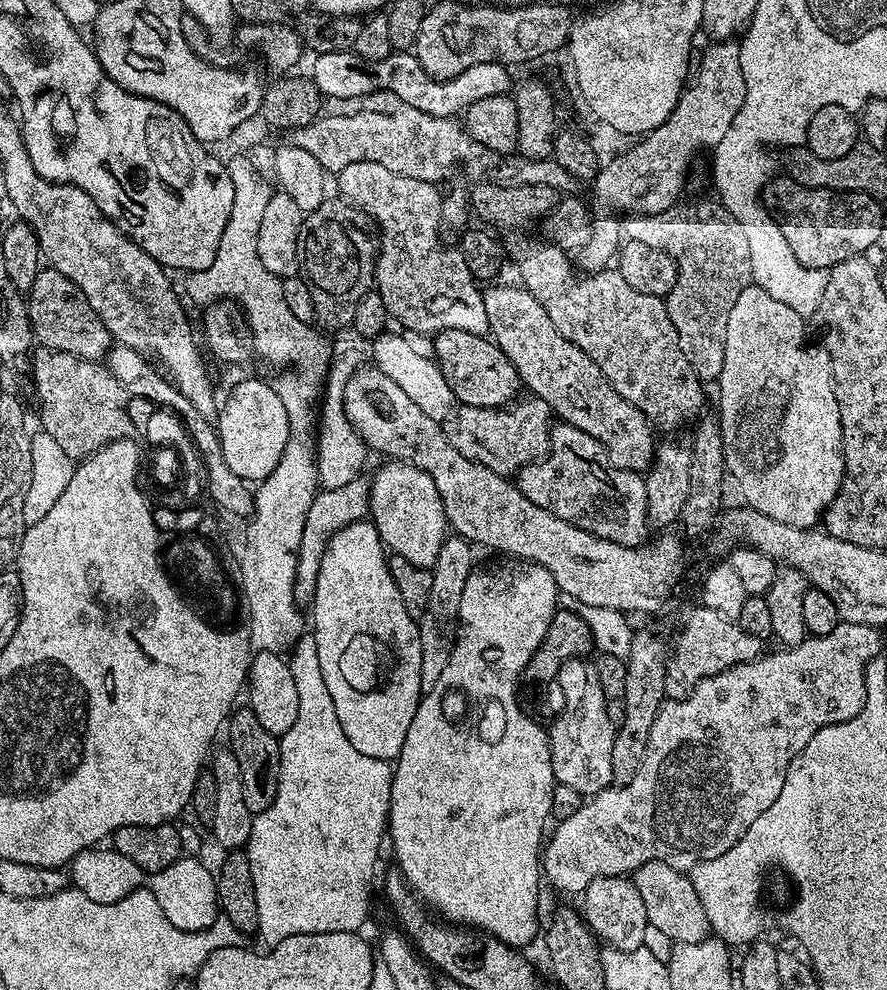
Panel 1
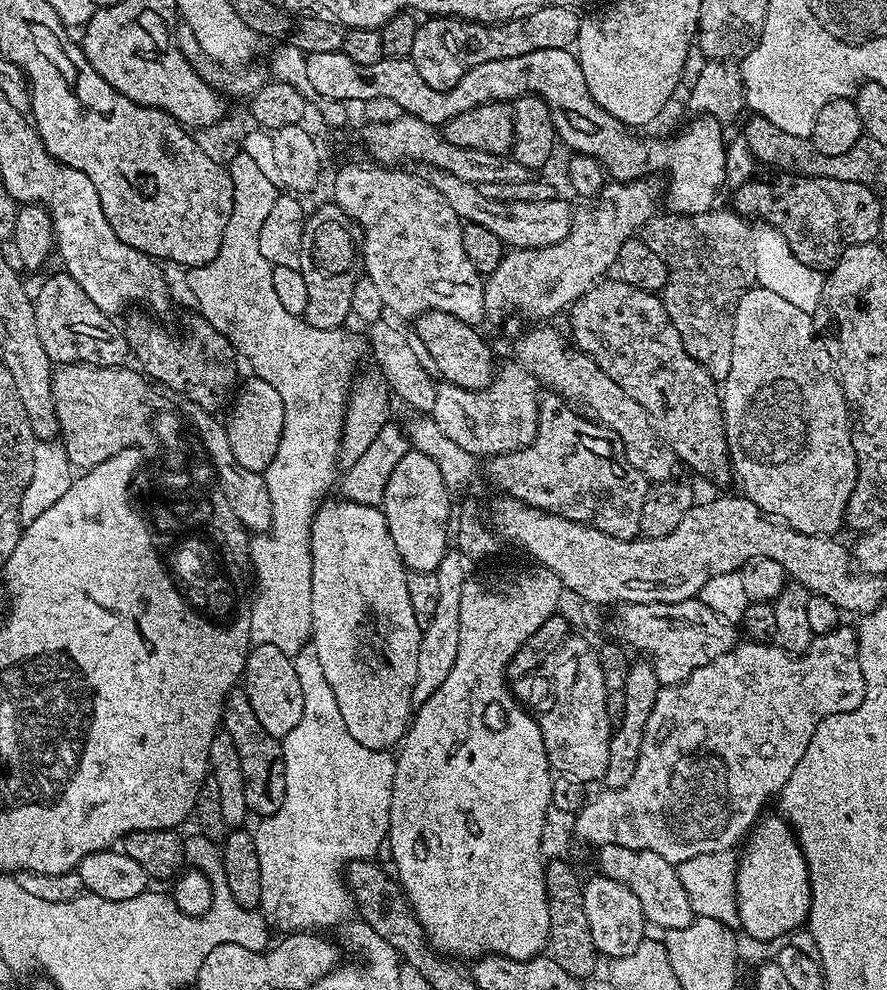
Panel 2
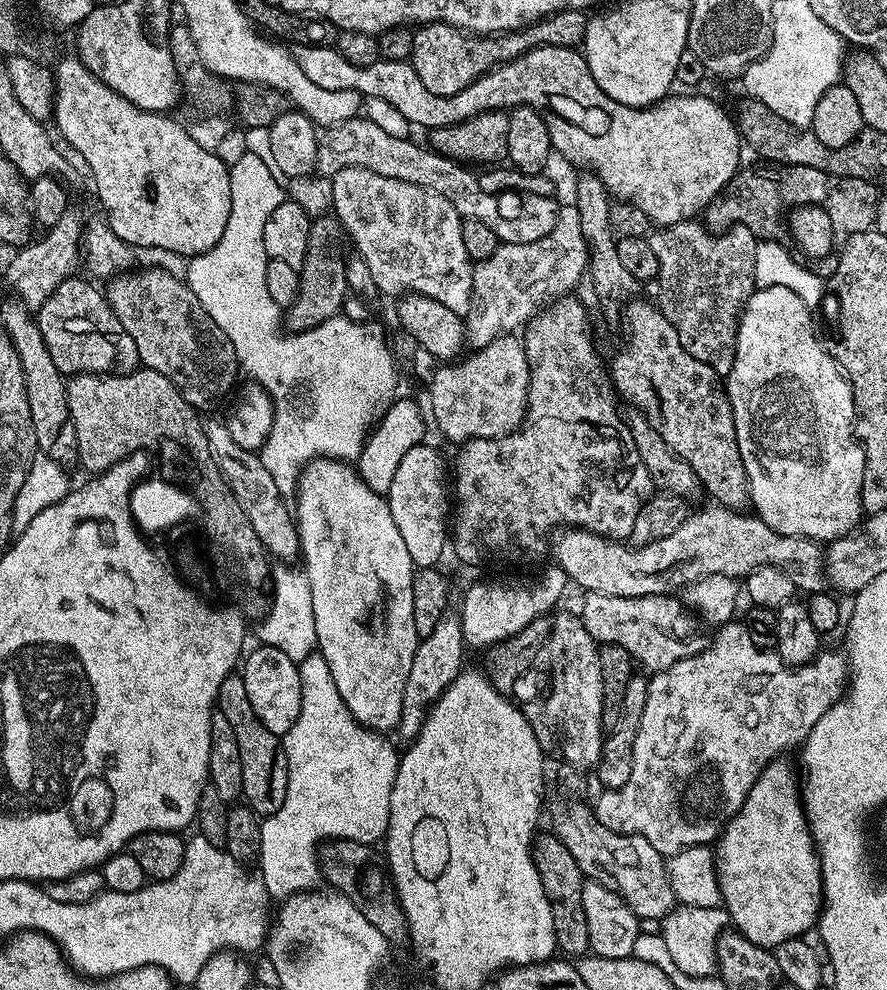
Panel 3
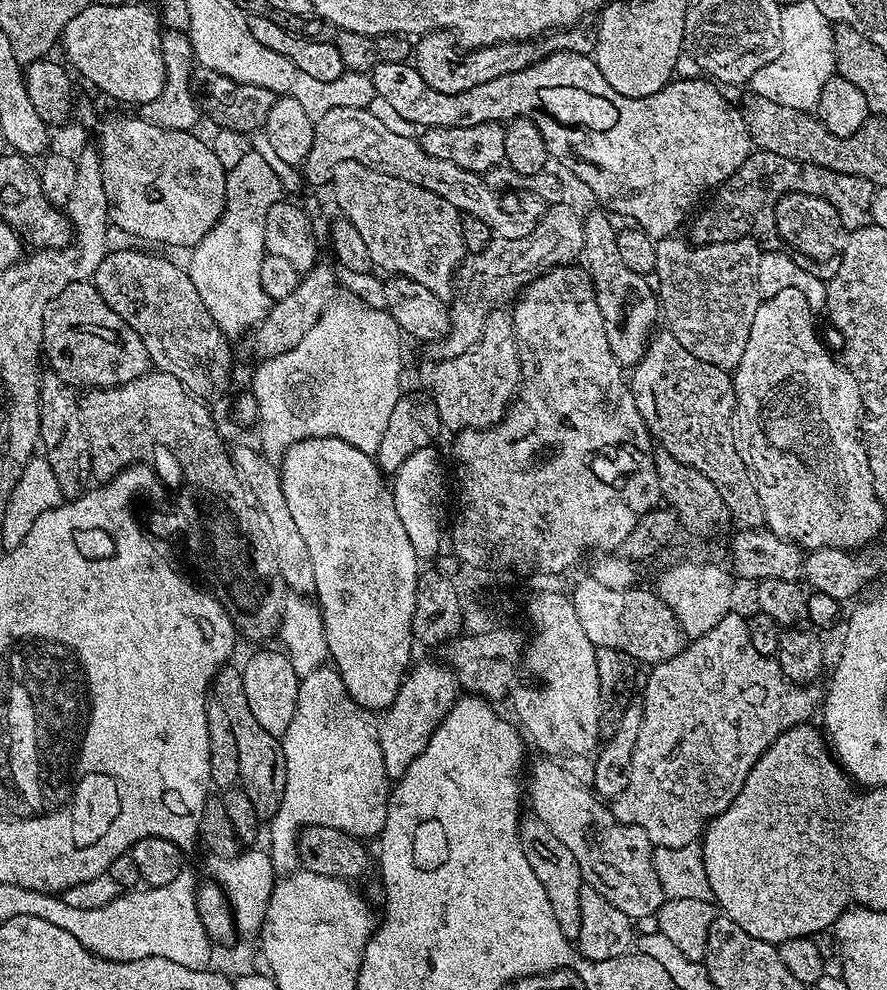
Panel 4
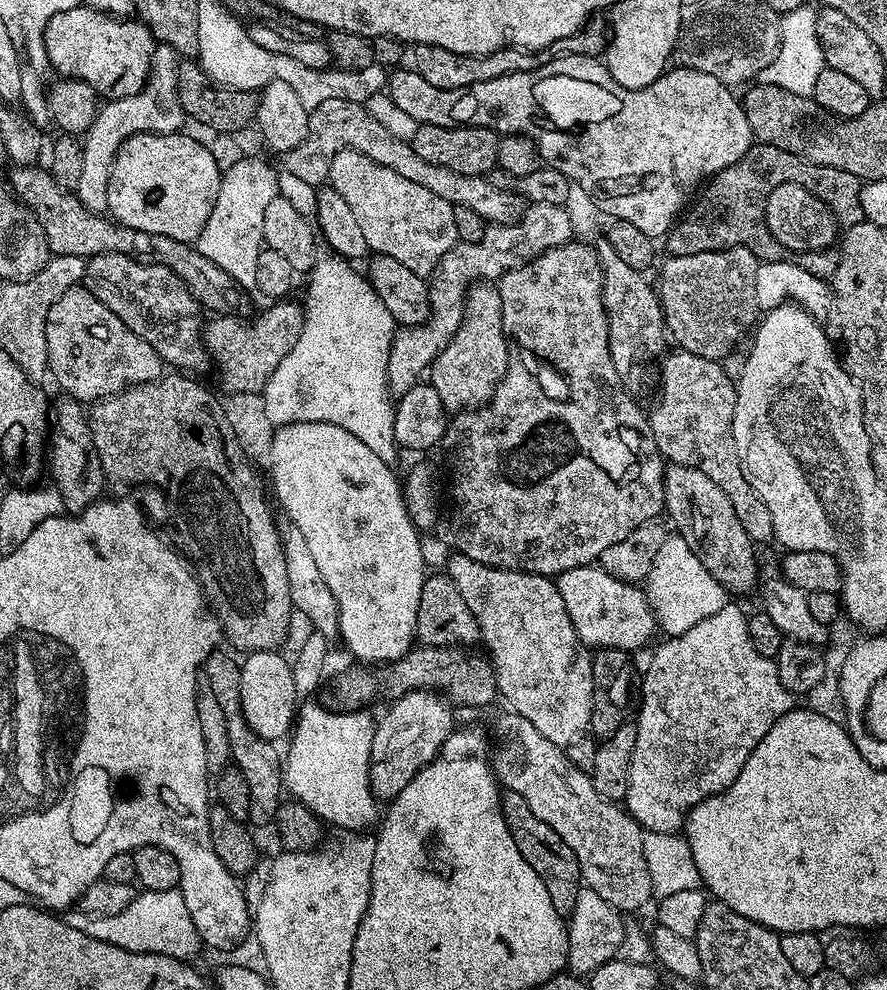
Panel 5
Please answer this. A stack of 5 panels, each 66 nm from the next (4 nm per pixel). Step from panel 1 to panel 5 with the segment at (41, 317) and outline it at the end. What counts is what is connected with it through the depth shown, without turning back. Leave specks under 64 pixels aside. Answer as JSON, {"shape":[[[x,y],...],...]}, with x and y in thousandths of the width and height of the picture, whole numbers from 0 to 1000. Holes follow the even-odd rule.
{"shape":[[[87,289],[74,293],[56,317],[52,317],[54,376],[78,401],[91,406],[118,404],[153,388],[168,388],[186,379],[187,369],[174,349],[133,321],[101,293]]]}

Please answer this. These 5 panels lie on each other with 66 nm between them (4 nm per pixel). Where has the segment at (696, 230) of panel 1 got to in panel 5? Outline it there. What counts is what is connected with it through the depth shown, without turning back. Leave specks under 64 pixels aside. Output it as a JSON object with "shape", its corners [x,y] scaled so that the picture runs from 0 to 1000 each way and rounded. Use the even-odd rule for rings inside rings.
{"shape":[[[815,251],[808,255],[772,259],[754,258],[752,262],[749,268],[743,268],[742,296],[756,342],[762,342],[767,346],[763,348],[778,358],[820,365],[830,346],[839,338],[844,338],[858,318],[859,312],[852,300],[852,282],[858,264],[844,251]]]}

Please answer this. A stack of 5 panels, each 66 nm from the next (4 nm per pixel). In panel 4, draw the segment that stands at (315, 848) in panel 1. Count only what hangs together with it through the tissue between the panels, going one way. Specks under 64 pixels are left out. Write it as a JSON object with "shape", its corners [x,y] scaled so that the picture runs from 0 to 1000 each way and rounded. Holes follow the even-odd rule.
{"shape":[[[378,674],[359,675],[338,684],[331,725],[327,725],[327,733],[322,733],[316,753],[322,766],[322,798],[318,802],[318,814],[313,814],[311,823],[304,828],[304,862],[312,882],[324,883],[335,876],[334,845],[339,836],[351,832],[377,834],[402,846],[427,845],[435,830],[440,785],[435,782],[435,770],[431,770],[426,727],[416,716],[405,715],[399,710]]]}

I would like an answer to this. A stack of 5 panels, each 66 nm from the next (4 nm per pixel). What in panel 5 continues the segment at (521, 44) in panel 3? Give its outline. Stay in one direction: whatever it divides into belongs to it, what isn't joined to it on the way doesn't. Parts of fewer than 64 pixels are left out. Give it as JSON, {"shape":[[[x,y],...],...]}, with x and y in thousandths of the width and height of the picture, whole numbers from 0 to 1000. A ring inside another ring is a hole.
{"shape":[[[669,15],[657,28],[638,38],[627,40],[619,48],[610,48],[608,52],[567,48],[547,57],[526,57],[525,55],[512,55],[498,46],[470,44],[463,49],[462,61],[469,64],[466,65],[467,71],[471,75],[476,75],[476,79],[480,79],[480,83],[485,83],[485,87],[494,87],[498,91],[516,91],[521,87],[534,87],[534,83],[548,83],[552,79],[566,79],[570,75],[596,73],[609,68],[610,65],[619,65],[628,57],[675,58],[684,49],[688,39],[682,17],[680,20],[676,16],[680,15]]]}

